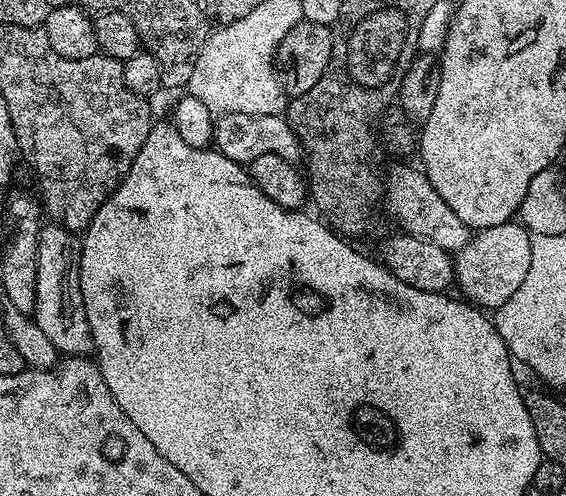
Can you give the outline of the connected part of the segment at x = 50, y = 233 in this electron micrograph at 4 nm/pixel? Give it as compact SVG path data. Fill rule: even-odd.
M59 225L47 226L39 228L38 285L34 318L42 333L50 337L57 352L68 357L84 357L93 350L93 346L90 325L86 321L86 309L82 305L80 239Z

